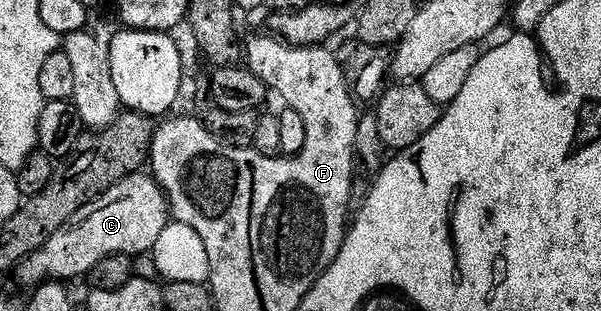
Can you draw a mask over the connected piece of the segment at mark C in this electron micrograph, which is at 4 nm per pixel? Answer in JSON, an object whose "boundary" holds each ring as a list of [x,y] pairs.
{"boundary":[[[135,173],[121,179],[101,197],[84,205],[39,251],[33,251],[16,268],[16,276],[22,283],[34,289],[47,281],[69,281],[77,275],[89,276],[100,261],[109,255],[139,257],[153,252],[160,233],[171,222],[170,205],[162,186],[146,173]]]}

